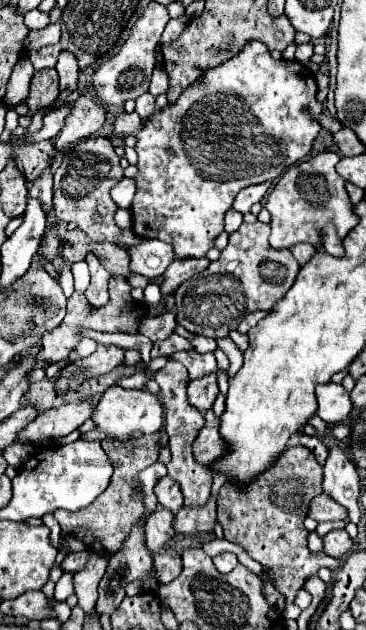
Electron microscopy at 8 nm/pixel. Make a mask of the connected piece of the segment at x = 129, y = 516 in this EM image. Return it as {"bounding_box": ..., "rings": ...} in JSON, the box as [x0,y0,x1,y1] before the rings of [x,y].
{"bounding_box":[53,434,159,556],"rings":[[[147,434],[135,440],[127,440],[125,444],[117,444],[117,440],[103,440],[101,446],[113,464],[111,482],[105,488],[105,492],[101,492],[101,496],[97,496],[97,500],[89,508],[83,508],[81,512],[61,512],[61,510],[53,512],[53,516],[61,524],[59,550],[65,548],[65,538],[73,536],[79,542],[83,542],[87,550],[101,556],[109,556],[117,552],[119,548],[123,548],[125,538],[131,534],[133,526],[141,520],[145,512],[145,506],[139,506],[139,500],[137,500],[137,492],[141,492],[139,472],[157,460],[159,434]]]}

